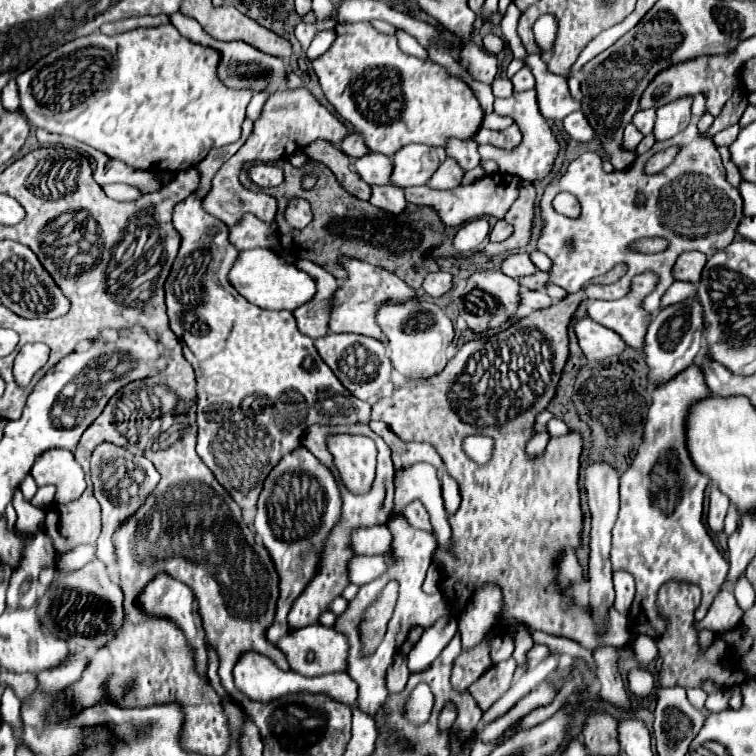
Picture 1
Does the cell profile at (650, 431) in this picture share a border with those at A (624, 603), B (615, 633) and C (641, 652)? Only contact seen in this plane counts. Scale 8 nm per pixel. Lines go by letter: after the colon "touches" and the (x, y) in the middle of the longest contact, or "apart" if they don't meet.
A: touches (634, 586)
B: touches (628, 626)
C: touches (645, 635)

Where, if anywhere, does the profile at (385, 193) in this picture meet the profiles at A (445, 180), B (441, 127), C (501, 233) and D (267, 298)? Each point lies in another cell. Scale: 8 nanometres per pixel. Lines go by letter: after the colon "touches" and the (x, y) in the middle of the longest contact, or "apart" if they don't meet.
A: apart
B: apart
C: apart
D: apart

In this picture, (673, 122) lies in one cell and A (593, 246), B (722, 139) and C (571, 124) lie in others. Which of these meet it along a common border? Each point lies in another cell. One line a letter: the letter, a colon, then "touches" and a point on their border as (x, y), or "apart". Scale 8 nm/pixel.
A: touches (675, 134)
B: apart
C: apart

